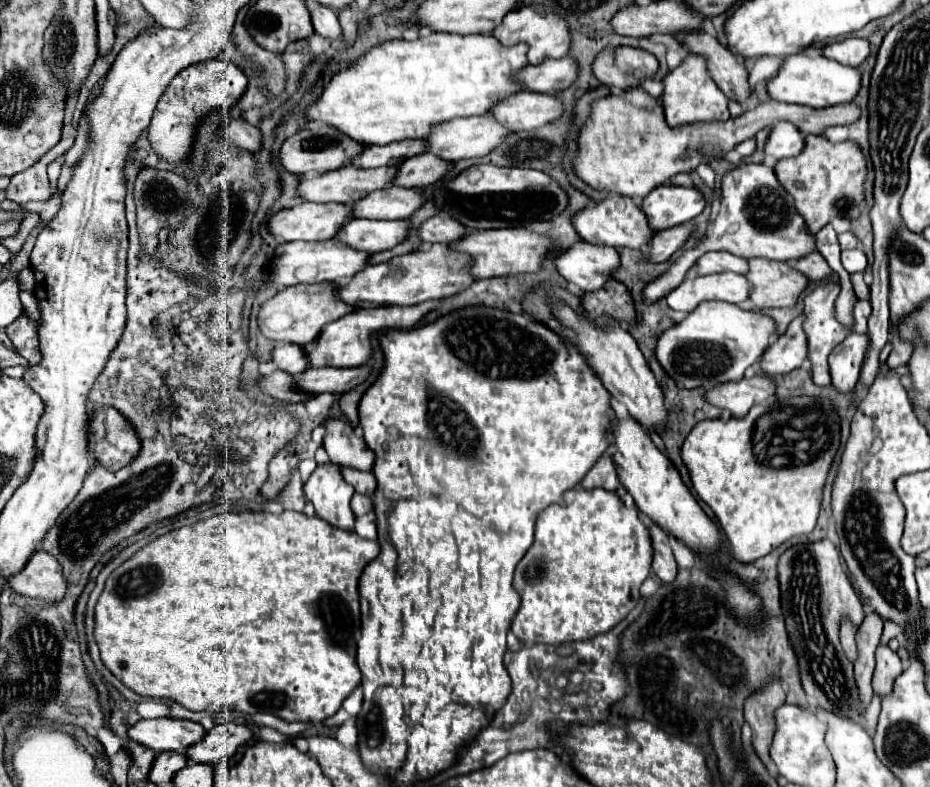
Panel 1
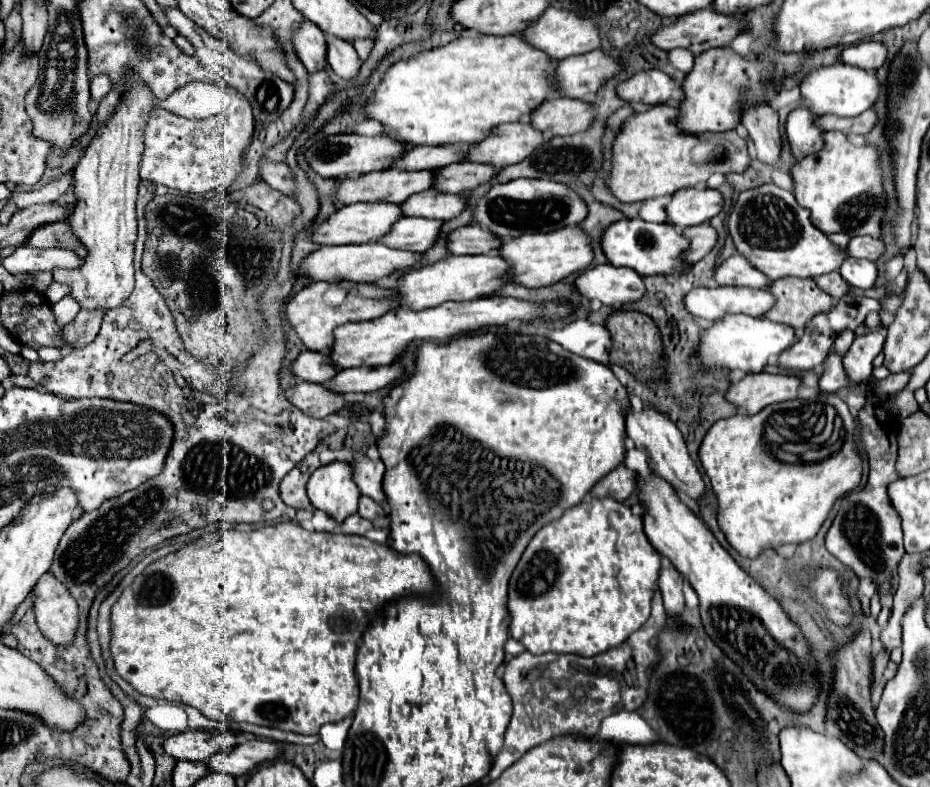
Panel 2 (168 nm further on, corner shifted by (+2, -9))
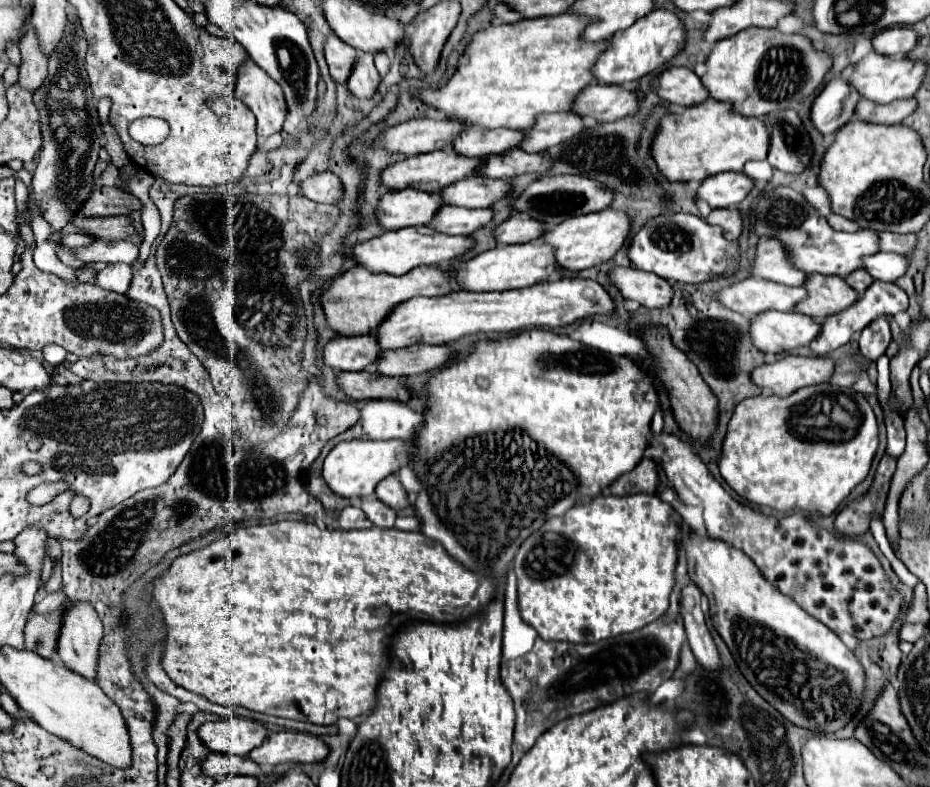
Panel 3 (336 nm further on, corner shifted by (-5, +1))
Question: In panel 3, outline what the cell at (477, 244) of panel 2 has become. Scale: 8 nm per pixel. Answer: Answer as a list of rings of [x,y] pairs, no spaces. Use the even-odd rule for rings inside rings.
[[[519,213],[493,229],[493,237],[499,245],[529,243],[539,239],[539,233],[543,233],[543,225],[539,221],[531,221],[531,217],[519,217]]]

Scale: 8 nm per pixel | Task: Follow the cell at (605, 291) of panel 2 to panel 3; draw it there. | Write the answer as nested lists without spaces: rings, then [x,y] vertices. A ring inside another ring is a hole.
[[[615,265],[609,271],[609,281],[619,289],[625,299],[637,301],[643,307],[655,309],[671,303],[673,289],[669,281],[655,273],[647,273],[635,267],[619,267]]]

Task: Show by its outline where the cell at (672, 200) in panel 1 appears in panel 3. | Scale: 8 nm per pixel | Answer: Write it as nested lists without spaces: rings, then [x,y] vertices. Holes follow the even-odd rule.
[[[727,171],[707,177],[697,191],[697,199],[707,201],[713,209],[731,207],[731,205],[739,205],[747,197],[751,187],[753,181],[747,175]]]

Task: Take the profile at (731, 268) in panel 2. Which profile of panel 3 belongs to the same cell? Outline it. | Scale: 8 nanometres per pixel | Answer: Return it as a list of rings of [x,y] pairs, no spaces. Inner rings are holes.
[[[775,239],[757,243],[755,259],[751,261],[749,269],[751,269],[751,275],[755,277],[763,277],[763,279],[783,283],[783,285],[793,285],[793,287],[803,285],[807,277],[803,275],[803,271],[791,267],[783,245],[779,245],[779,241]]]

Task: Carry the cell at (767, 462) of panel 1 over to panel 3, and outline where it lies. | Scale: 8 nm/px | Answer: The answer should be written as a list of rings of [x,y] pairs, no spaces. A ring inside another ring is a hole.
[[[821,383],[815,387],[803,387],[789,397],[753,397],[743,399],[727,425],[723,441],[719,471],[725,483],[749,503],[759,507],[771,507],[779,513],[801,511],[807,517],[829,517],[849,491],[859,485],[869,469],[877,451],[877,421],[865,397],[859,397],[849,387],[833,387]]]

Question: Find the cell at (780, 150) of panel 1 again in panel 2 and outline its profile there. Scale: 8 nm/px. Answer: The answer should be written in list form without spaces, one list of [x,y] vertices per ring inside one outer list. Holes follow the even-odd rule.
[[[798,107],[788,115],[786,135],[796,159],[812,155],[820,151],[820,147],[824,147],[824,133],[820,133],[814,125],[816,119],[818,115],[812,115],[812,111],[808,111],[806,107]]]

